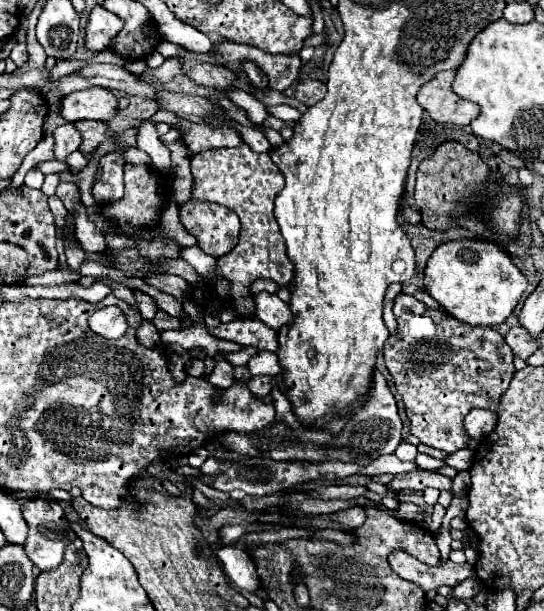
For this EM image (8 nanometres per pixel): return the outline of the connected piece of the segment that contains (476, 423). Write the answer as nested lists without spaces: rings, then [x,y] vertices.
[[[474,408],[464,418],[464,426],[466,426],[466,432],[472,438],[480,440],[480,438],[488,436],[494,430],[494,426],[496,426],[496,412],[484,410],[484,408]]]

